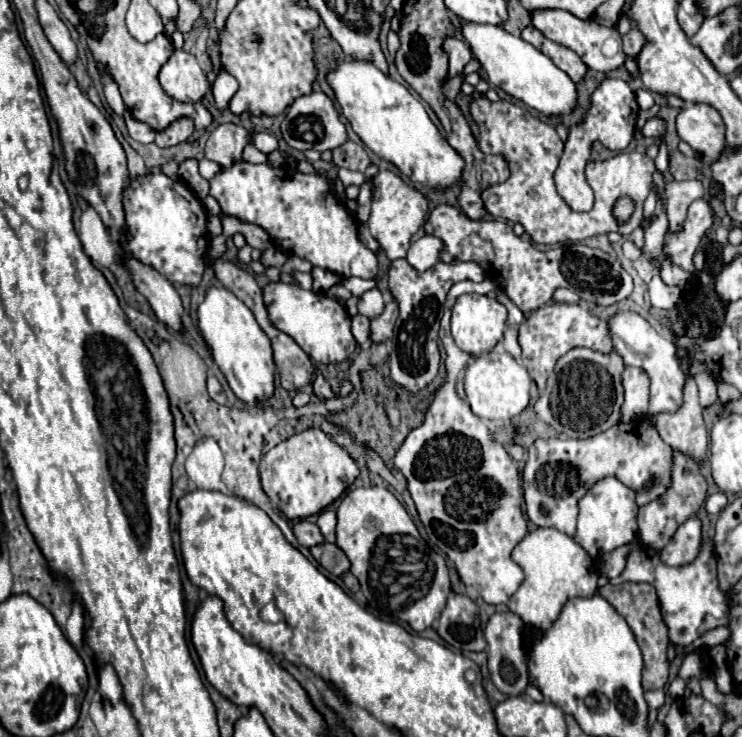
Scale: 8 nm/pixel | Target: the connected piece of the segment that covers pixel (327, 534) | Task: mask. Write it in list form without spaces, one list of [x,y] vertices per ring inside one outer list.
[[[322,511],[318,517],[318,527],[328,543],[336,541],[336,513],[334,511]]]

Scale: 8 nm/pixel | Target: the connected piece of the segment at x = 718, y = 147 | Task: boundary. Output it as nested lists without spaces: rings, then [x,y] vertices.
[[[704,103],[686,105],[676,117],[682,141],[708,159],[718,159],[724,149],[724,123],[720,113]]]

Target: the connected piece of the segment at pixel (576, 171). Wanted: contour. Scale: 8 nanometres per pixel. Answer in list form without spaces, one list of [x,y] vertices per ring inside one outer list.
[[[604,79],[594,89],[594,93],[590,95],[590,109],[588,109],[586,117],[582,119],[582,123],[572,125],[568,129],[564,155],[562,155],[560,165],[556,169],[556,175],[554,175],[556,189],[558,189],[560,197],[574,211],[590,211],[592,203],[594,203],[592,189],[590,189],[590,185],[586,183],[586,177],[584,177],[584,167],[586,167],[586,161],[590,159],[592,143],[594,141],[602,141],[602,145],[606,149],[624,151],[630,145],[630,141],[634,139],[636,119],[638,119],[636,95],[634,95],[634,91],[630,89],[630,85],[626,81],[622,81],[622,79]]]

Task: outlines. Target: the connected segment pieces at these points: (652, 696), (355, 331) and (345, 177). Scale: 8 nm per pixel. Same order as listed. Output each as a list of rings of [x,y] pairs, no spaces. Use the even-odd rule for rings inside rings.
[[[656,689],[656,691],[646,691],[646,701],[648,705],[654,709],[654,707],[662,707],[664,701],[666,701],[666,693],[662,689]]]
[[[364,315],[352,317],[352,335],[354,335],[356,343],[360,345],[360,349],[370,349],[372,347],[372,339],[370,339],[370,319],[364,317]]]
[[[340,169],[338,177],[344,181],[344,185],[364,185],[366,175],[360,171],[350,171],[350,169]]]

